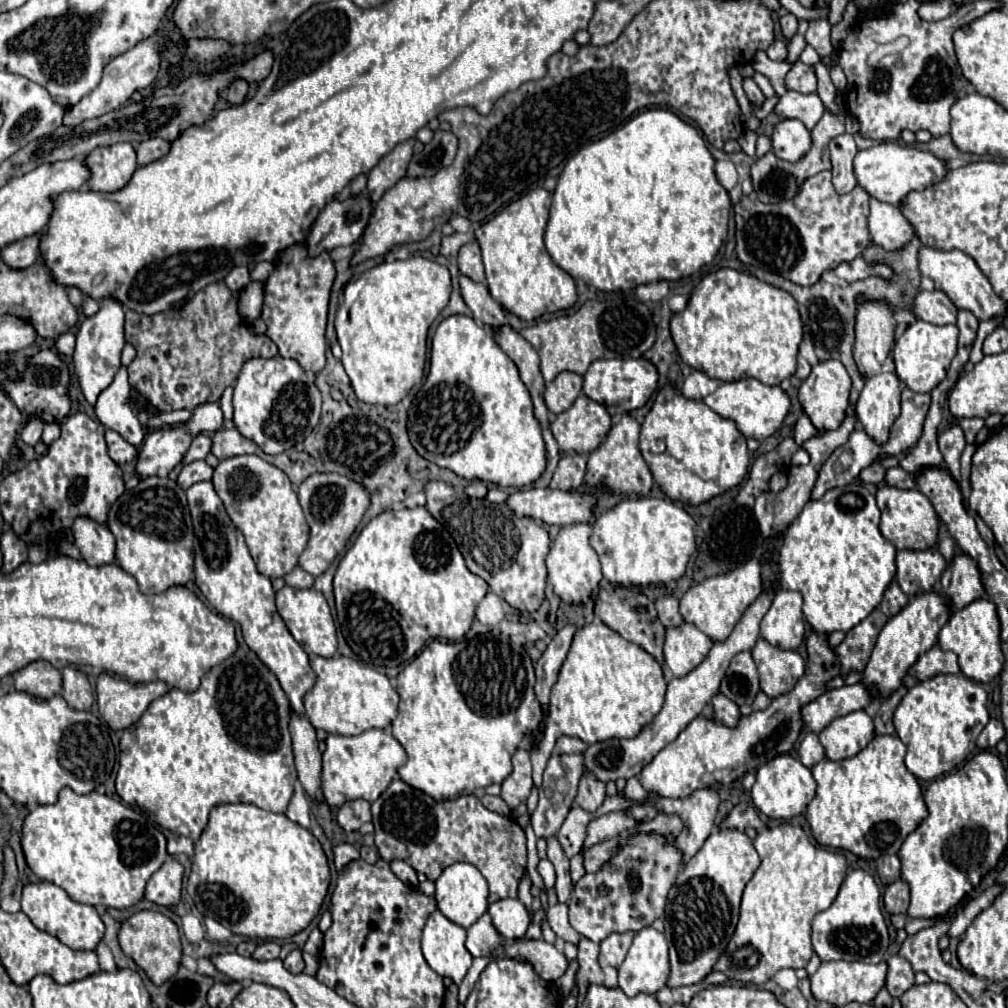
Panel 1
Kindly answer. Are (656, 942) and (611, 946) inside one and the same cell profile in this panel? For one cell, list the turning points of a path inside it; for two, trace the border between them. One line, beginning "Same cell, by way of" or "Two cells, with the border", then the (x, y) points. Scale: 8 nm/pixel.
Two cells, with the border (617, 968), (620, 967), (620, 965), (624, 962), (624, 959), (626, 958), (628, 949), (630, 948), (630, 945), (633, 941), (633, 934)

